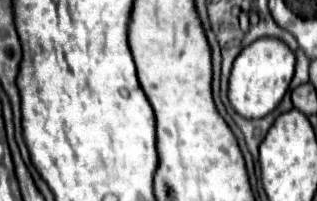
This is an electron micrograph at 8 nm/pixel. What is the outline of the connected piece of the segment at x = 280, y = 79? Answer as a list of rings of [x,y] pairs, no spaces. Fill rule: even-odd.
[[[259,38],[235,58],[229,78],[231,106],[245,118],[263,118],[281,102],[295,72],[295,54],[279,38]]]

